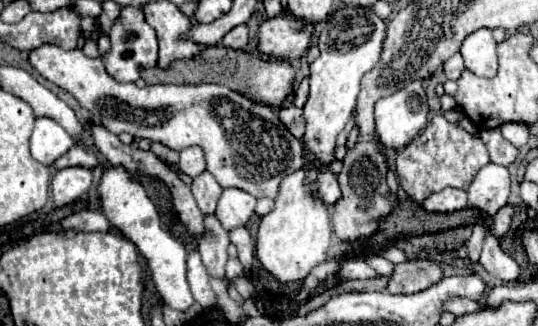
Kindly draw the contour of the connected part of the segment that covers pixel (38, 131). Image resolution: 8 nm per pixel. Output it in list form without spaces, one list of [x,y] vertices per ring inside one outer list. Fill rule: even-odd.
[[[36,118],[36,126],[30,138],[30,152],[34,160],[44,166],[52,166],[72,146],[72,136],[58,122],[52,118]]]

